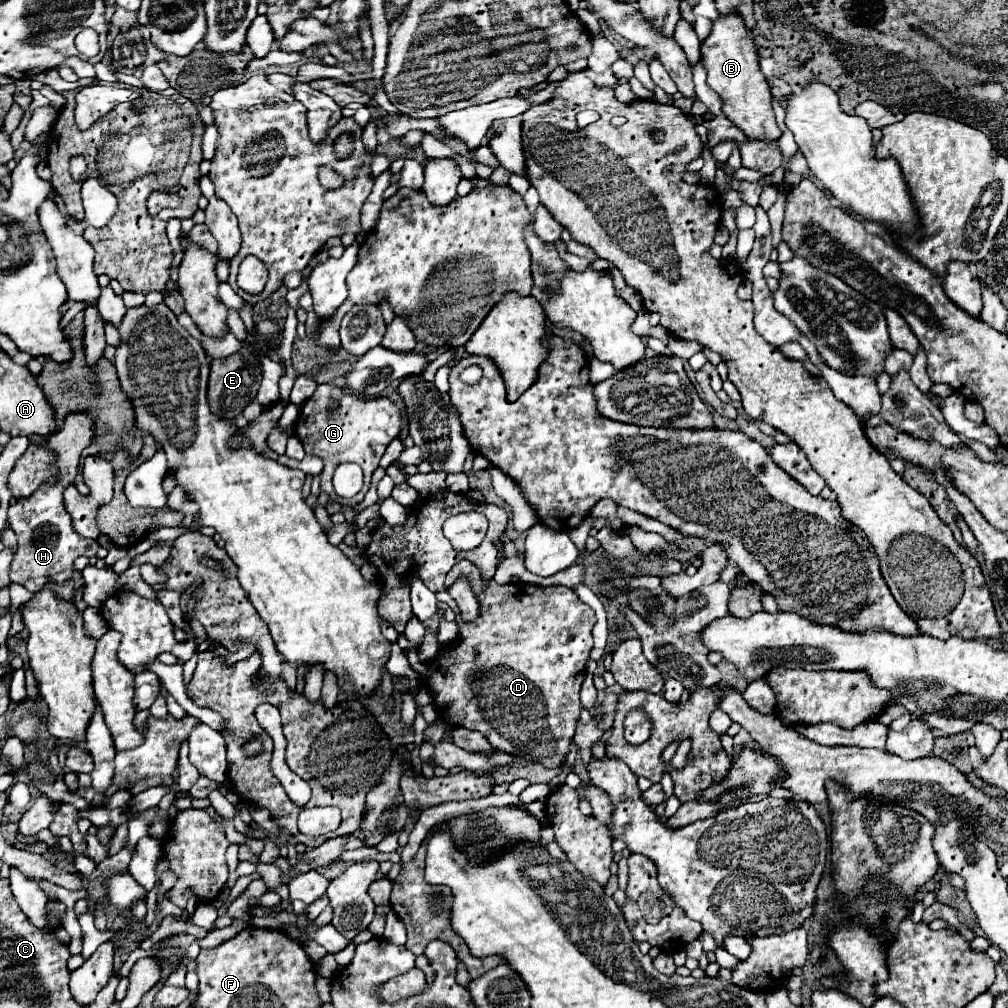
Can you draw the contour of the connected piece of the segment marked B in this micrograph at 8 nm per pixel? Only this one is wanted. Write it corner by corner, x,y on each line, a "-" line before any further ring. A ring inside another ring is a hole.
738,14
720,16
714,26
712,34
700,46
702,50
702,64
708,72
708,86
722,98
722,112
728,120
732,120
750,140
764,140
764,142
778,142
782,130
776,124
776,116
772,110
772,92
770,86
760,72
758,66
758,52
756,44
750,38
750,30
744,26

